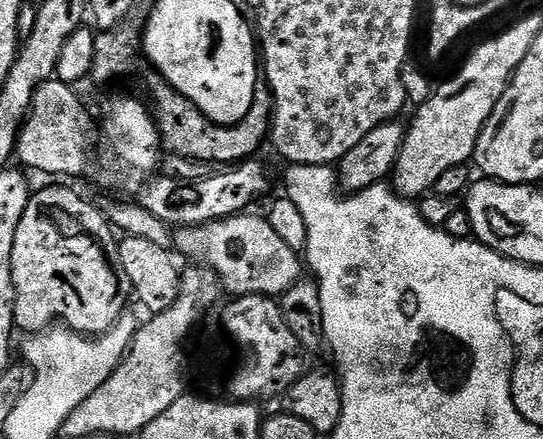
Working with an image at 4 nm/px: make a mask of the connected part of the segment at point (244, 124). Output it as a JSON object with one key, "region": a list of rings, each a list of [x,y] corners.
{"region":[[[150,68],[147,71],[142,78],[142,86],[150,93],[148,102],[152,107],[154,123],[158,125],[160,146],[167,155],[187,158],[193,162],[212,162],[219,168],[229,168],[239,162],[253,159],[257,155],[254,153],[261,148],[262,141],[265,138],[267,141],[274,121],[273,94],[255,94],[254,103],[246,118],[241,118],[234,126],[221,126],[218,122],[211,121],[197,102],[176,92],[176,88],[164,81],[157,70]]]}

